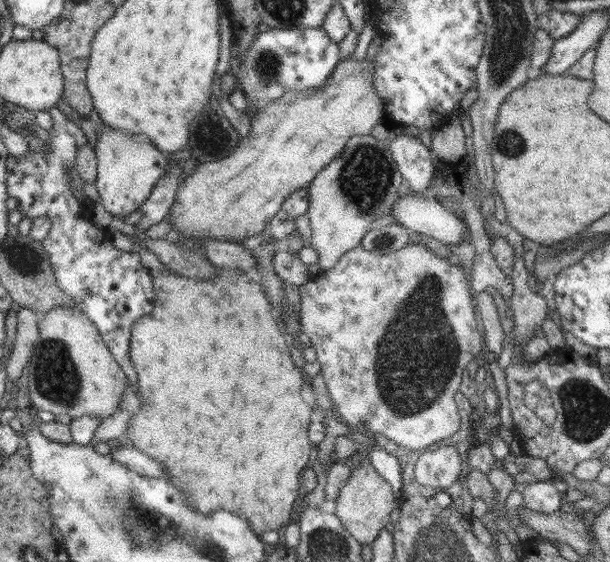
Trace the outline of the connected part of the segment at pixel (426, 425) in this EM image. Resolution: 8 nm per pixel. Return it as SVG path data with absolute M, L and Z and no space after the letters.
M435 172L429 184L429 193L433 196L443 196L446 200L455 202L455 204L462 209L462 213L464 213L462 221L464 221L464 224L469 230L469 235L471 236L470 242L475 248L472 271L466 272L466 269L461 266L450 265L447 259L441 259L439 256L436 256L431 250L428 250L428 247L420 243L420 240L413 239L412 242L410 241L404 248L385 255L364 250L364 247L360 244L356 246L356 248L345 252L331 269L324 271L324 276L318 277L314 286L313 283L309 281L302 287L299 287L299 294L302 301L301 330L309 336L311 346L314 347L316 351L317 360L321 366L319 373L323 376L339 420L352 430L357 430L370 436L373 436L374 433L380 433L400 447L420 452L428 450L431 446L435 447L445 441L449 441L459 433L462 411L455 401L455 392L460 388L460 382L465 368L472 365L474 357L481 355L482 348L482 331L475 310L474 296L482 291L486 291L488 286L493 286L502 294L502 297L506 301L513 294L514 290L511 276L504 274L504 272L500 270L495 258L489 251L491 239L486 234L481 210L474 203L475 195L478 196L478 192L476 192L476 189L468 180L467 175L464 174L463 180L460 182L451 178L439 181Z

